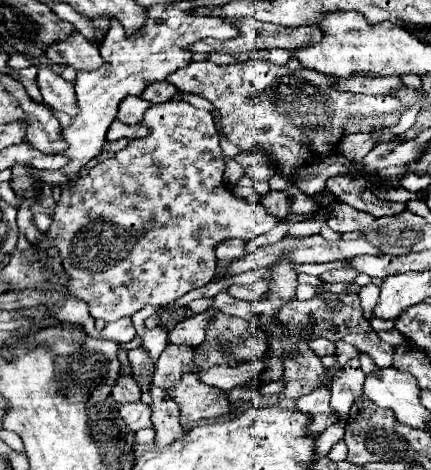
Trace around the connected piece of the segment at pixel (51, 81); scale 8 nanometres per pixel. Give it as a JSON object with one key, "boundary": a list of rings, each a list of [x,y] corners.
{"boundary":[[[40,68],[38,70],[38,86],[40,86],[46,106],[62,110],[70,116],[76,114],[76,96],[74,96],[72,82],[66,82],[60,74],[56,74],[50,68]]]}

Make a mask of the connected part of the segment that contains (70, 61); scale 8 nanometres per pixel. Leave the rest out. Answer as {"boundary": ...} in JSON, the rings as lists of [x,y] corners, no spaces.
{"boundary":[[[72,32],[64,40],[60,40],[60,44],[48,46],[46,56],[54,64],[74,66],[76,70],[96,70],[102,66],[98,46],[80,36],[80,32]]]}

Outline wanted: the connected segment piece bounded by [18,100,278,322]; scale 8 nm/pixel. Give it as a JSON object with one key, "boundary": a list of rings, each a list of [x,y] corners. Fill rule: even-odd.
{"boundary":[[[170,100],[170,102],[164,102],[164,104],[152,104],[146,112],[144,112],[144,118],[142,118],[142,124],[150,130],[148,136],[144,138],[136,138],[132,140],[124,150],[116,152],[114,158],[110,160],[104,160],[100,164],[96,164],[90,174],[86,178],[78,178],[78,182],[74,184],[74,188],[66,188],[62,190],[62,196],[58,202],[52,200],[50,196],[50,186],[44,184],[44,190],[42,190],[42,198],[38,202],[24,202],[20,200],[20,210],[18,210],[18,228],[22,234],[26,234],[26,238],[30,242],[36,242],[40,248],[50,248],[50,246],[56,246],[60,250],[60,256],[62,256],[62,266],[66,270],[66,274],[70,276],[70,282],[68,282],[68,292],[80,300],[84,300],[90,308],[90,314],[92,318],[102,318],[106,322],[114,322],[122,316],[132,316],[134,312],[138,312],[140,308],[144,308],[146,304],[154,304],[154,306],[168,306],[172,304],[174,300],[178,300],[180,296],[184,296],[186,292],[194,290],[194,288],[200,288],[204,284],[208,284],[214,276],[214,270],[216,270],[216,256],[214,256],[214,248],[218,242],[226,240],[226,238],[240,238],[240,240],[252,240],[264,232],[268,232],[270,228],[274,228],[278,224],[278,220],[274,216],[270,216],[262,204],[248,204],[246,200],[242,198],[236,198],[224,184],[224,170],[226,170],[226,164],[224,164],[224,152],[220,148],[220,138],[216,134],[216,128],[214,128],[214,118],[208,110],[198,110],[194,108],[192,104],[184,102],[184,100]],[[36,212],[48,212],[52,216],[52,226],[48,230],[48,234],[42,234],[38,232],[38,228],[32,224],[32,214]]]}

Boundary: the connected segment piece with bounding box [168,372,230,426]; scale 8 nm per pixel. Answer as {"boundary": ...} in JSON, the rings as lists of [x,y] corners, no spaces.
{"boundary":[[[186,372],[182,380],[168,390],[168,396],[180,406],[180,424],[212,420],[230,410],[226,392],[202,384],[192,372]]]}

